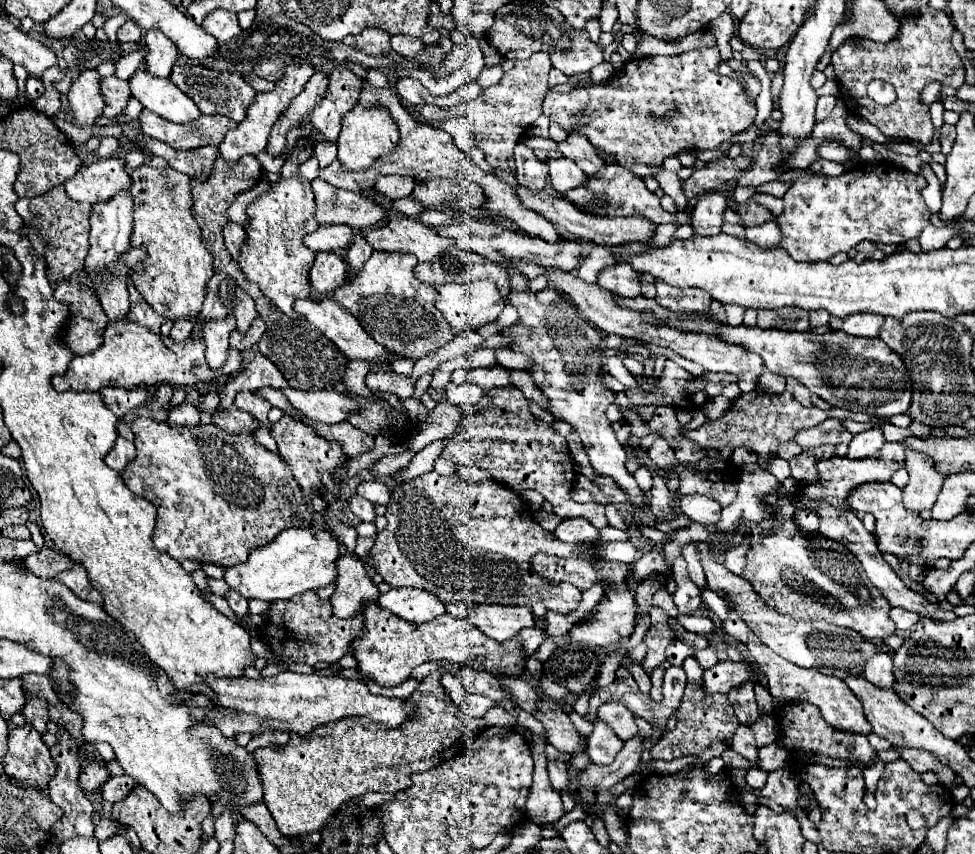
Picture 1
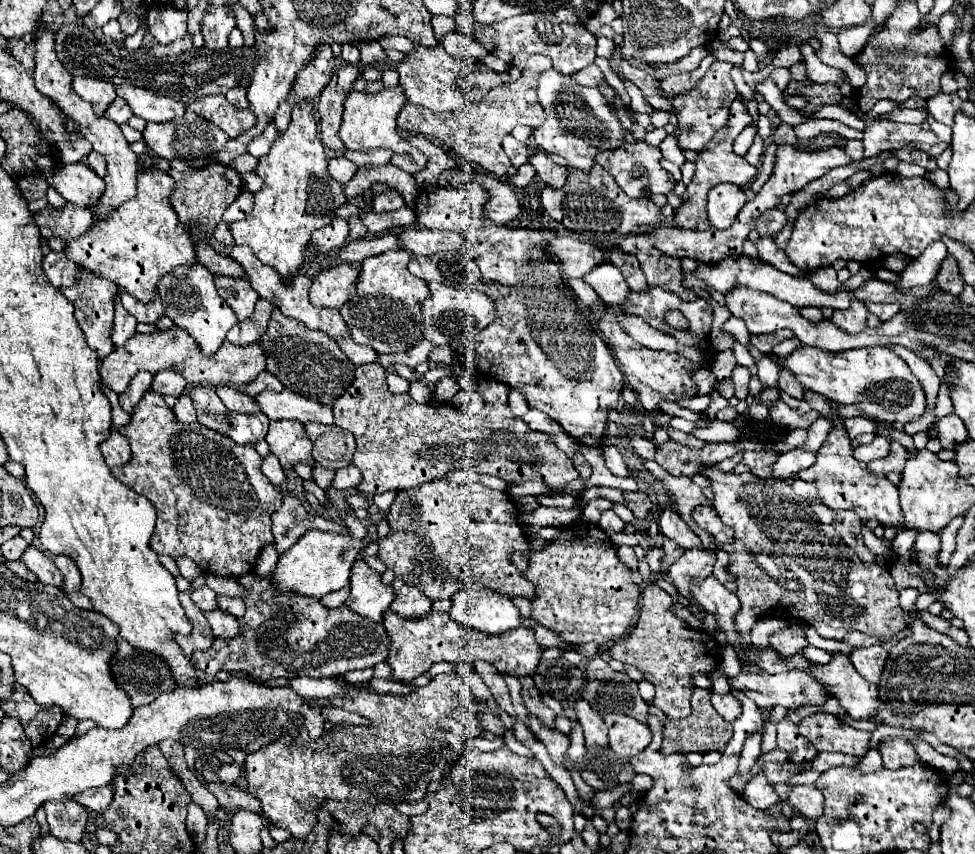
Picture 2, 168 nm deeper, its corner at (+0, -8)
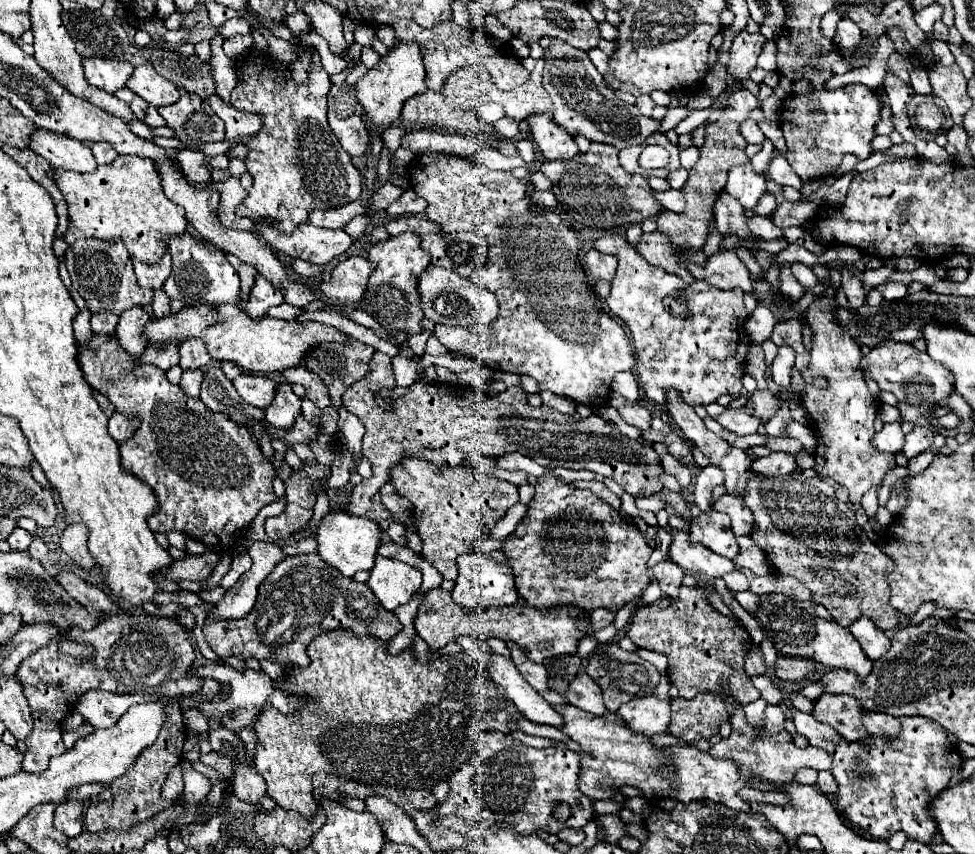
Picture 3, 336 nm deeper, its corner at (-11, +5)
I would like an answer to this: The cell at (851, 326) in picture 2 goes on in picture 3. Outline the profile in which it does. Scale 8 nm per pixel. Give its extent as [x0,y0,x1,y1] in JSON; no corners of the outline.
[841,269,865,309]

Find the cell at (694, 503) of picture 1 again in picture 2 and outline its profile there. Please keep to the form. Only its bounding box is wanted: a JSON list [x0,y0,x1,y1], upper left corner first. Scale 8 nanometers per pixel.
[692,506,732,544]

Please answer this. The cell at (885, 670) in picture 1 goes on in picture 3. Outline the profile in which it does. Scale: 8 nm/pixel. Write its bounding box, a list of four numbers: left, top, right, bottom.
[849,617,891,661]

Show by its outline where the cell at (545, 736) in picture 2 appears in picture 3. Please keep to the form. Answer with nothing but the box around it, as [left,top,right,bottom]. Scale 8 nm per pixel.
[487,653,563,729]

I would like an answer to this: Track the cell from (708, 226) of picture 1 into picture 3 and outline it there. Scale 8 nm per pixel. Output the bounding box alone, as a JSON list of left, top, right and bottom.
[725,165,767,209]

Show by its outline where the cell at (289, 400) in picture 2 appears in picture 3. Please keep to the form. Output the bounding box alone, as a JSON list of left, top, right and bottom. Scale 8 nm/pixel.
[233,375,281,409]

